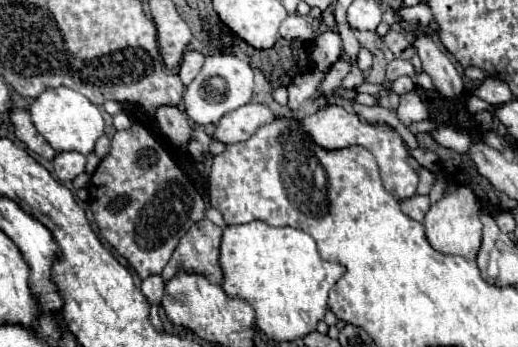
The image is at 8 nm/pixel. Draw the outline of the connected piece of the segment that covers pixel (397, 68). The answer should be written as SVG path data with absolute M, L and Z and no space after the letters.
M395 58L393 62L389 62L389 66L387 66L387 80L389 82L393 82L395 78L399 78L399 76L417 76L417 70L413 68L413 64L411 62L407 62L407 60L401 60L401 58Z

